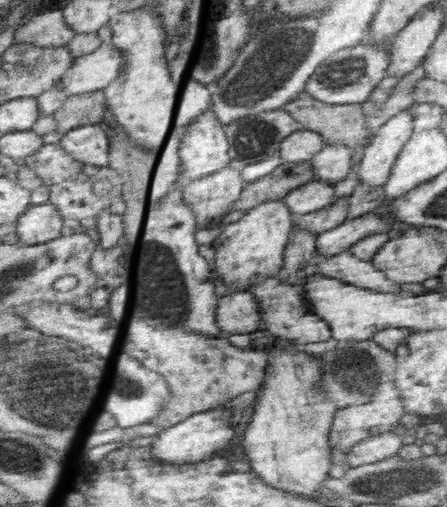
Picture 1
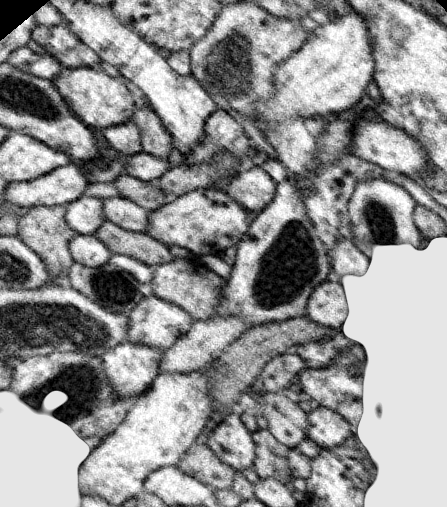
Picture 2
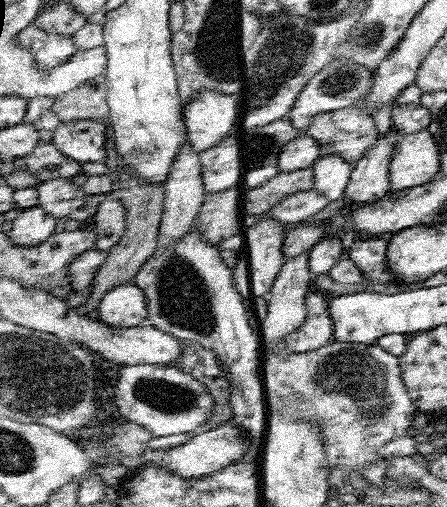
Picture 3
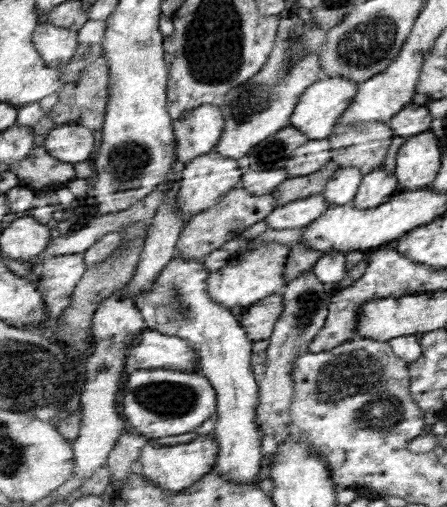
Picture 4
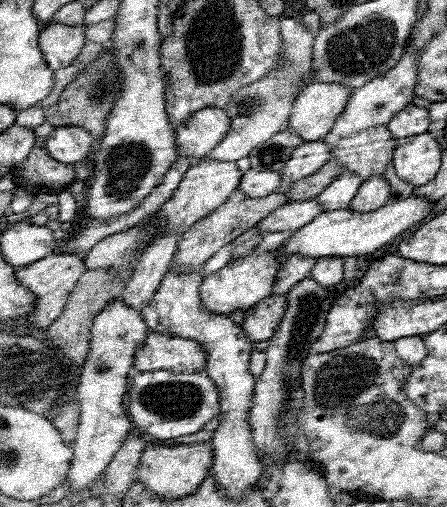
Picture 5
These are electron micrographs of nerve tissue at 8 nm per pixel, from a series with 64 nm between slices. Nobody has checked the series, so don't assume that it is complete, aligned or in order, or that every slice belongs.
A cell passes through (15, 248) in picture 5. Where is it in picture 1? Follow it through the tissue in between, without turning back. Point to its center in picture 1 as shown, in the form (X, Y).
(42, 223)

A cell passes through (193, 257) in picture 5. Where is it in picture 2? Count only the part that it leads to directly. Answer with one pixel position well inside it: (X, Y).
(194, 288)

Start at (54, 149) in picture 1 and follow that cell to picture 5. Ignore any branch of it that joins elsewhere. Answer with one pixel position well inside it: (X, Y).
(42, 174)

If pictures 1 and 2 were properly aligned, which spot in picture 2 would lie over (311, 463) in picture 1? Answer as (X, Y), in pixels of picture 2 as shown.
(327, 46)

